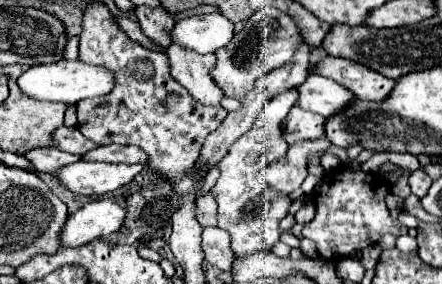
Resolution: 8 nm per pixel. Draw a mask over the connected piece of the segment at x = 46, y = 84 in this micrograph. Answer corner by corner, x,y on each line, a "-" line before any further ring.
61,60
55,64
41,64
41,66
29,68
27,72
23,72
17,78
17,86
29,98
39,98
45,102
77,104
83,98
95,98
95,96
107,94
113,88
113,76
107,70
101,70
99,66
89,66
79,60
75,60
75,62

